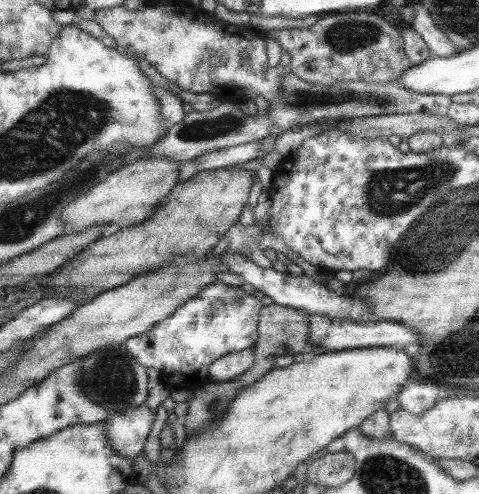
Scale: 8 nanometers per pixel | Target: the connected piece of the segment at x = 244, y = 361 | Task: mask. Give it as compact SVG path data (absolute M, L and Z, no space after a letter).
M252 347L237 353L228 353L209 366L210 381L218 382L221 385L229 383L240 374L244 374L252 364L254 364Z

